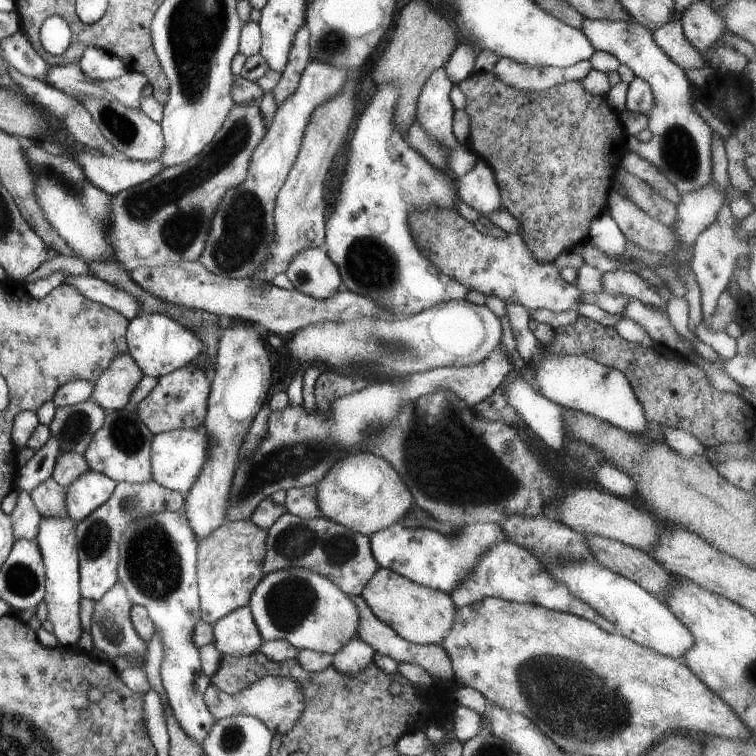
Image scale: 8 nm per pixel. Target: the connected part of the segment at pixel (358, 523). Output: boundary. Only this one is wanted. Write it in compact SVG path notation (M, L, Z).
M365 451L337 460L314 486L319 515L357 535L371 536L373 532L399 523L414 507L413 498L395 468L381 456Z

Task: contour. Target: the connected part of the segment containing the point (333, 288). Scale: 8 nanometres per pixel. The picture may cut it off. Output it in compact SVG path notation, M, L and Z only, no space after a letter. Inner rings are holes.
M323 247L297 252L284 273L297 292L315 300L327 300L343 287L337 266Z

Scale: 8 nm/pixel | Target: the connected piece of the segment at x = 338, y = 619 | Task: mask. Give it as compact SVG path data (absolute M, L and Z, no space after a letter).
M282 568L266 575L251 591L248 607L262 640L284 640L297 649L309 649L321 654L334 655L349 638L356 636L357 606L329 578L319 576L305 568Z

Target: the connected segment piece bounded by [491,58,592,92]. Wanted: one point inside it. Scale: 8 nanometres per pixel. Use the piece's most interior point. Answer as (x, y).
(514, 74)

